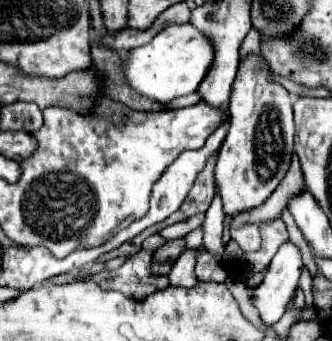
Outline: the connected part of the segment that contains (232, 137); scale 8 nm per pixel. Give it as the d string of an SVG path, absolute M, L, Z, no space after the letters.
M249 56L239 64L231 92L231 126L219 148L215 184L223 200L225 216L235 216L261 206L283 180L293 156L293 108L291 94L267 80L269 70L259 56Z

